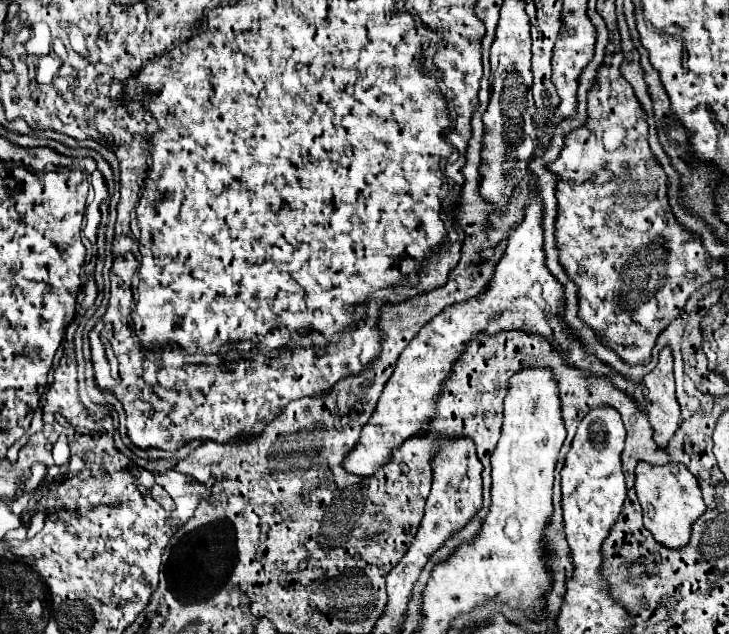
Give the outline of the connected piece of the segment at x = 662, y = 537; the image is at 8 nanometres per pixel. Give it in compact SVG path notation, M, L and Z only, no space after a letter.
M638 461L636 467L636 495L644 511L644 525L656 537L658 543L666 547L684 547L690 539L692 523L706 511L696 477L682 463L654 465L648 461Z

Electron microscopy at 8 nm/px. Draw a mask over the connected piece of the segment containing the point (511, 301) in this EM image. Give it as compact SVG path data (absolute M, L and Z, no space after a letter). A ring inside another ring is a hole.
M538 191L530 193L530 205L524 221L510 235L506 253L498 263L490 287L482 297L452 305L436 315L424 329L408 343L398 357L396 369L388 379L374 415L362 429L362 437L356 449L344 459L344 467L356 475L372 475L378 465L388 461L388 455L408 437L428 429L428 421L434 415L434 401L442 381L450 375L452 363L464 349L464 343L478 331L498 333L502 329L526 329L536 331L536 323L548 323L552 329L564 327L564 285L548 271L544 251L542 229L544 203ZM544 315L544 319L540 317ZM540 317L540 319L538 319Z

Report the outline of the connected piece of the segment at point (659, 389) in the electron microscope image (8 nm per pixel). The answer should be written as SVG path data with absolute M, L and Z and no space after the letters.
M664 347L664 349L660 351L660 361L658 361L658 365L654 367L652 373L648 373L648 375L644 377L642 383L636 383L636 381L630 381L630 379L624 377L624 375L618 375L614 385L616 385L618 389L630 393L630 395L642 405L642 409L644 409L644 411L648 413L648 417L650 417L650 423L652 423L652 429L654 429L654 441L658 443L658 447L664 447L664 445L672 439L672 435L676 433L678 423L680 423L680 403L678 403L676 387L674 387L670 347Z

